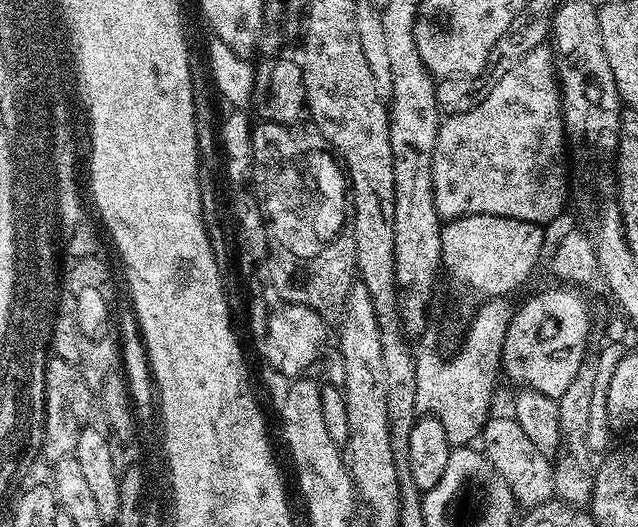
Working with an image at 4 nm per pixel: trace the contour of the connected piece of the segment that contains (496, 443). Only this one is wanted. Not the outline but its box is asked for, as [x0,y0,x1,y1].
[481,416,554,508]

